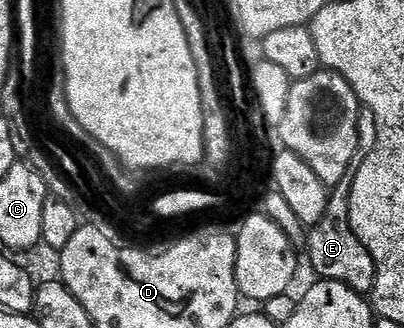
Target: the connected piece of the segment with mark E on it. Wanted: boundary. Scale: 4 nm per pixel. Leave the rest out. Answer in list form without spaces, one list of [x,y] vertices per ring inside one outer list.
[[[351,177],[338,180],[338,184],[331,187],[326,216],[322,216],[322,220],[318,220],[318,224],[314,224],[307,231],[306,251],[308,250],[308,262],[317,279],[346,284],[346,288],[354,288],[354,292],[368,296],[376,283],[376,265],[366,244],[362,244],[362,240],[354,236],[354,228],[350,228],[351,187]]]

